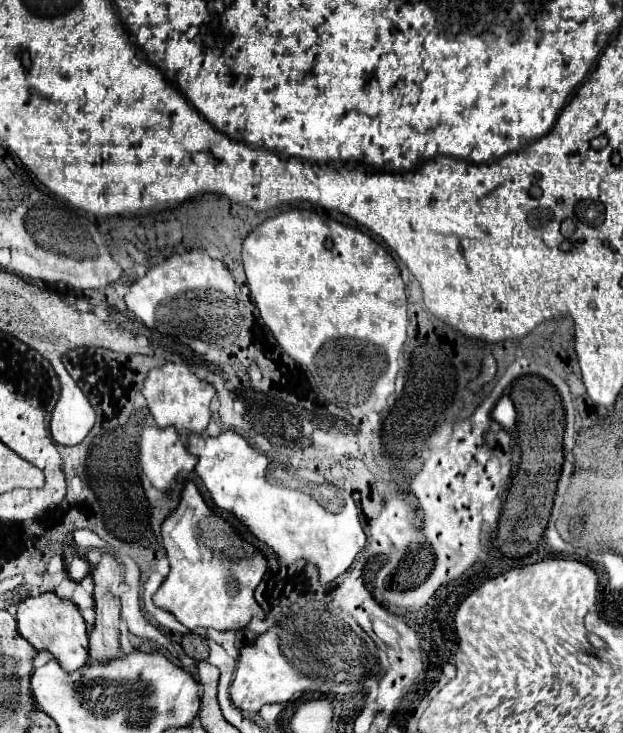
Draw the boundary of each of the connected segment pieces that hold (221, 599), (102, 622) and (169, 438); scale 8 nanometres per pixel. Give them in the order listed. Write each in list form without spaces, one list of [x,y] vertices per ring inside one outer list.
[[[193,481],[185,483],[181,503],[163,521],[161,533],[171,571],[153,597],[159,609],[169,611],[187,629],[199,633],[211,627],[217,631],[237,631],[253,617],[265,617],[253,591],[267,571],[267,559],[205,505]]]
[[[103,553],[99,565],[93,567],[91,577],[95,581],[95,613],[97,613],[97,621],[95,621],[95,627],[93,627],[91,635],[89,635],[89,655],[91,655],[91,661],[109,663],[109,661],[113,661],[113,659],[117,659],[121,655],[121,647],[119,647],[119,611],[121,611],[119,585],[123,581],[121,565],[113,555]]]
[[[143,427],[139,445],[141,469],[159,491],[169,491],[181,471],[193,471],[197,457],[193,457],[181,443],[173,427]]]

